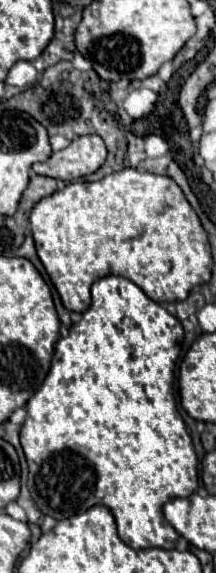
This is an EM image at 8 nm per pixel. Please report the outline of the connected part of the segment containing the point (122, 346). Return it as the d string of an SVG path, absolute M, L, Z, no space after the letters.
M104 276L92 284L92 304L90 308L82 314L82 320L70 328L70 334L66 338L60 338L56 342L54 358L52 358L52 368L42 384L42 388L28 400L26 404L26 420L20 430L20 444L24 448L26 460L28 460L28 490L32 494L32 500L36 508L52 516L56 520L70 518L74 514L86 512L88 508L96 504L104 504L106 508L112 510L112 516L116 518L118 524L118 536L130 546L130 548L174 548L178 540L178 532L164 520L162 506L172 500L172 498L186 498L194 494L198 488L198 458L192 446L192 438L186 432L186 426L176 410L176 400L174 400L174 366L180 354L180 344L184 338L184 330L180 322L168 314L164 306L158 302L150 300L134 282L122 276Z

